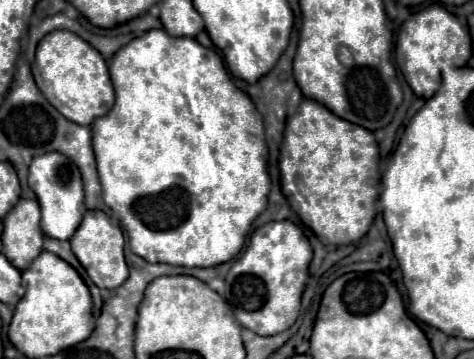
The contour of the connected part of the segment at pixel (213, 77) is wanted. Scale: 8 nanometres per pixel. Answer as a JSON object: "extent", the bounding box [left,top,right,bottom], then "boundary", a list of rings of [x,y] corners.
{"extent":[92,30,270,268],"boundary":[[[150,30],[144,36],[138,36],[126,46],[122,46],[112,58],[110,78],[116,90],[116,102],[106,116],[100,116],[92,122],[92,142],[94,142],[94,154],[96,154],[104,202],[112,208],[112,212],[120,220],[120,226],[128,232],[130,250],[142,256],[146,262],[166,262],[172,266],[186,266],[186,268],[194,268],[194,266],[208,268],[232,260],[242,250],[252,220],[260,212],[264,212],[270,192],[270,178],[266,172],[268,148],[264,140],[262,116],[252,104],[250,96],[232,84],[224,68],[224,62],[216,54],[216,50],[204,48],[194,38],[174,38],[166,30]]]}

